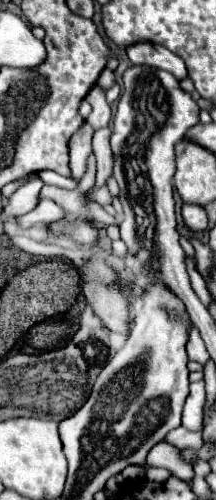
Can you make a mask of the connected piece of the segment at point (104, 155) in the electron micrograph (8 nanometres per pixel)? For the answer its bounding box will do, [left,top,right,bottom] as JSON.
[92,128,112,186]

